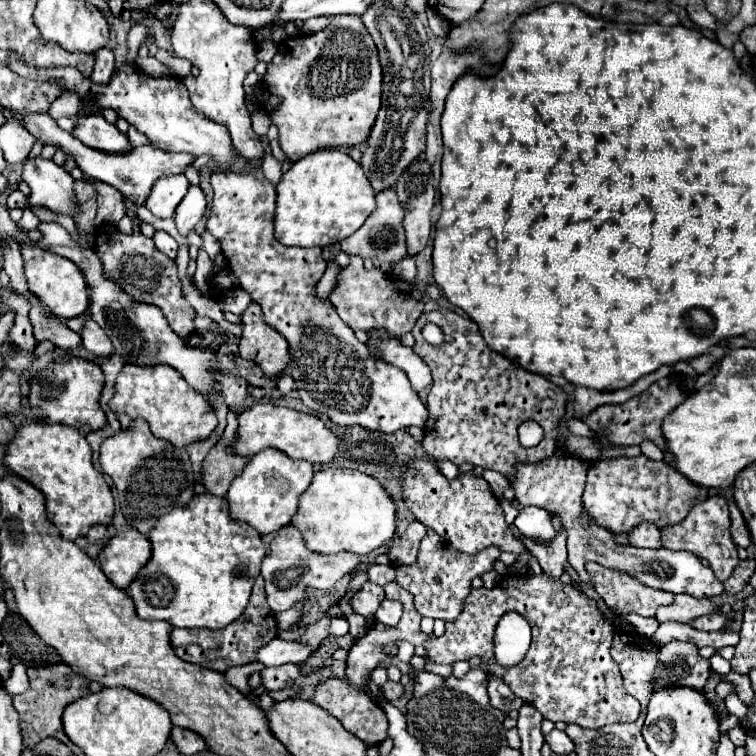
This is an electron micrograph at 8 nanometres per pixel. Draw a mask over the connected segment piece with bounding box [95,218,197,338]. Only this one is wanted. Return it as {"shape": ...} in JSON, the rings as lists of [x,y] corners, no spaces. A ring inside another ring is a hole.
{"shape":[[[133,218],[133,232],[131,234],[121,234],[115,228],[117,226],[113,226],[113,224],[103,224],[103,226],[95,228],[95,234],[97,234],[95,252],[103,264],[105,276],[115,280],[119,284],[119,288],[125,290],[135,302],[153,304],[153,306],[161,308],[165,312],[165,318],[167,318],[171,330],[177,336],[187,338],[187,336],[195,334],[193,320],[197,314],[195,314],[193,306],[183,298],[181,280],[177,276],[175,262],[155,248],[153,238],[145,238],[139,232],[137,218]]]}

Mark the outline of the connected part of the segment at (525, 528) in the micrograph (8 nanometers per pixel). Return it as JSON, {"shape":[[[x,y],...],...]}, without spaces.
{"shape":[[[521,508],[515,522],[525,536],[531,536],[539,542],[549,542],[551,538],[555,538],[551,516],[547,516],[547,512],[543,512],[541,508]]]}

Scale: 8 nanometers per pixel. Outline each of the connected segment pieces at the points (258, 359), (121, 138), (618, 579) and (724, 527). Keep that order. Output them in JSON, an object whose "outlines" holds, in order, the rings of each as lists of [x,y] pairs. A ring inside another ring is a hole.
{"outlines":[[[[249,304],[249,308],[241,316],[243,320],[243,336],[239,342],[239,354],[245,360],[253,360],[261,366],[267,378],[277,378],[283,374],[289,354],[287,340],[279,336],[269,324],[263,322],[263,312],[259,304]]],[[[89,114],[75,122],[73,136],[79,138],[89,148],[97,148],[103,152],[127,152],[127,136],[117,130],[117,126],[109,124],[101,114]]],[[[589,562],[585,564],[585,570],[593,580],[597,594],[619,616],[623,616],[625,612],[633,612],[649,618],[659,606],[667,606],[675,598],[669,592],[659,592],[655,588],[639,584],[639,580],[631,580],[631,576],[621,576],[623,572],[599,568],[599,564]]],[[[709,496],[705,502],[695,504],[695,508],[691,508],[691,512],[687,514],[687,518],[683,522],[661,528],[661,544],[663,544],[663,548],[669,548],[669,550],[687,550],[687,552],[693,552],[695,556],[705,558],[709,562],[713,574],[717,576],[717,580],[725,582],[731,576],[731,572],[735,570],[735,566],[739,564],[737,546],[731,540],[729,526],[731,526],[731,520],[729,520],[729,510],[727,510],[725,498]]]]}

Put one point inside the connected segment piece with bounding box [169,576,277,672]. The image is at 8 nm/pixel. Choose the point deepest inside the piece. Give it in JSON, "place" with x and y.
{"place":[236,645]}

